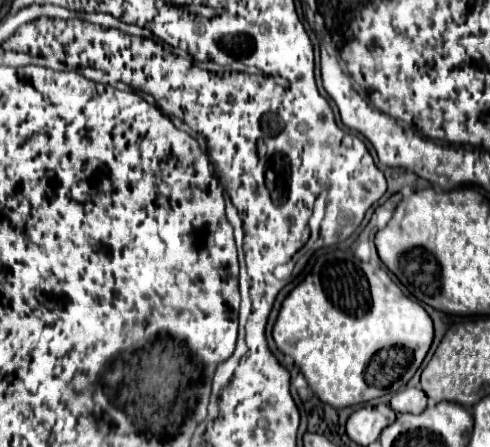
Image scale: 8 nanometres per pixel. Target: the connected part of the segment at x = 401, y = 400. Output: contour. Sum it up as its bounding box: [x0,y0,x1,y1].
[390,388,426,414]

